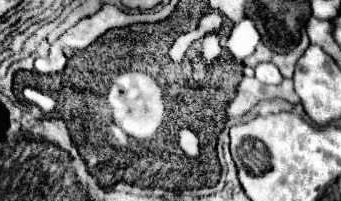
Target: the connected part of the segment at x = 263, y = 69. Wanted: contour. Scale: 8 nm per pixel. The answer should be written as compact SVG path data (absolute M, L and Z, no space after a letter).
M269 61L259 63L259 65L255 67L255 77L257 77L261 83L265 83L265 85L279 85L279 83L283 81L283 75L279 73L279 69L277 69L273 63L269 63Z

